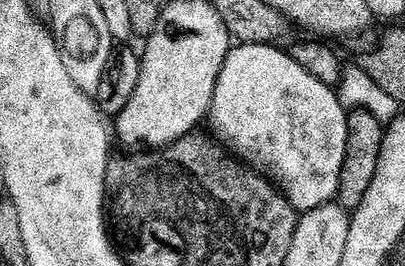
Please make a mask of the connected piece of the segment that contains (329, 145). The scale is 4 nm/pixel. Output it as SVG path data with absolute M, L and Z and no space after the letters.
M240 44L229 49L212 92L210 122L212 118L215 137L241 163L267 178L287 198L293 211L307 212L329 205L338 194L338 175L342 165L342 105L333 87L310 76L294 62L291 53L284 51L283 54L275 49L278 48L272 44Z

